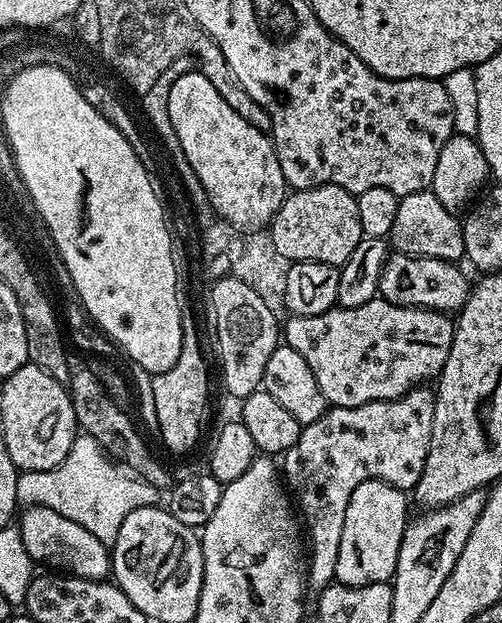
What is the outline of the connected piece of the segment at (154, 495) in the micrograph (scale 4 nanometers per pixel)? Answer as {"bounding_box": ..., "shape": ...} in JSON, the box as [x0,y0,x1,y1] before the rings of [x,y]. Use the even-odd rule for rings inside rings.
{"bounding_box":[16,435,162,545],"shape":[[[77,435],[70,446],[70,454],[50,470],[20,472],[16,477],[16,499],[21,505],[46,506],[58,510],[62,518],[86,526],[98,542],[111,545],[118,538],[118,530],[126,518],[139,508],[159,505],[162,500],[161,489],[150,486],[135,474],[129,474],[112,457],[107,456],[92,436]]]}

